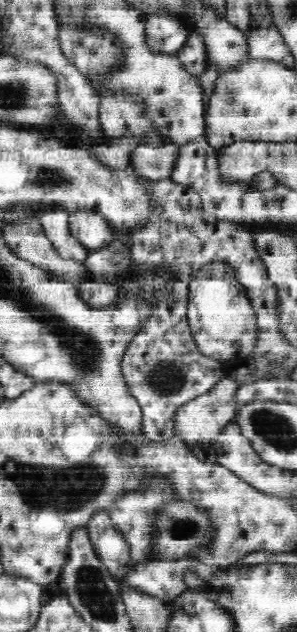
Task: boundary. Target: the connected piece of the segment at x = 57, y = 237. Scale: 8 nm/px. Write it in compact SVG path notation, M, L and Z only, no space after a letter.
M56 209L56 211L40 214L42 230L46 238L54 245L58 255L64 256L65 259L85 260L87 258L90 251L71 235L69 225L71 214L68 210Z

